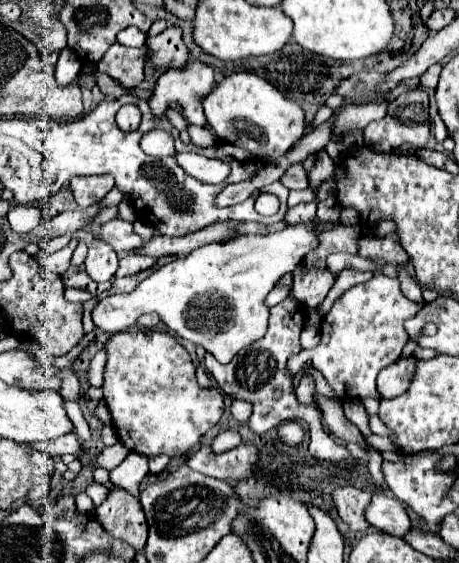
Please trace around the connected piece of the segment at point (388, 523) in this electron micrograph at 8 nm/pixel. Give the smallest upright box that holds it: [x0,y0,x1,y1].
[366,495,412,537]

